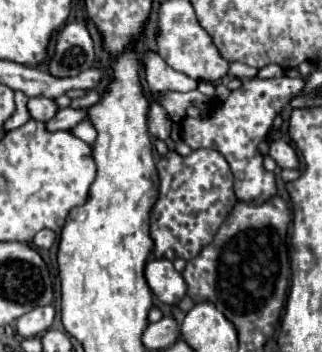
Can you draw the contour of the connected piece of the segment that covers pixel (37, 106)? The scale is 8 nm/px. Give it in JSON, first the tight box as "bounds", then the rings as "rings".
{"bounds":[28,97,58,121],"rings":[[[34,97],[28,101],[28,111],[36,121],[50,121],[58,113],[58,105],[48,97]]]}

